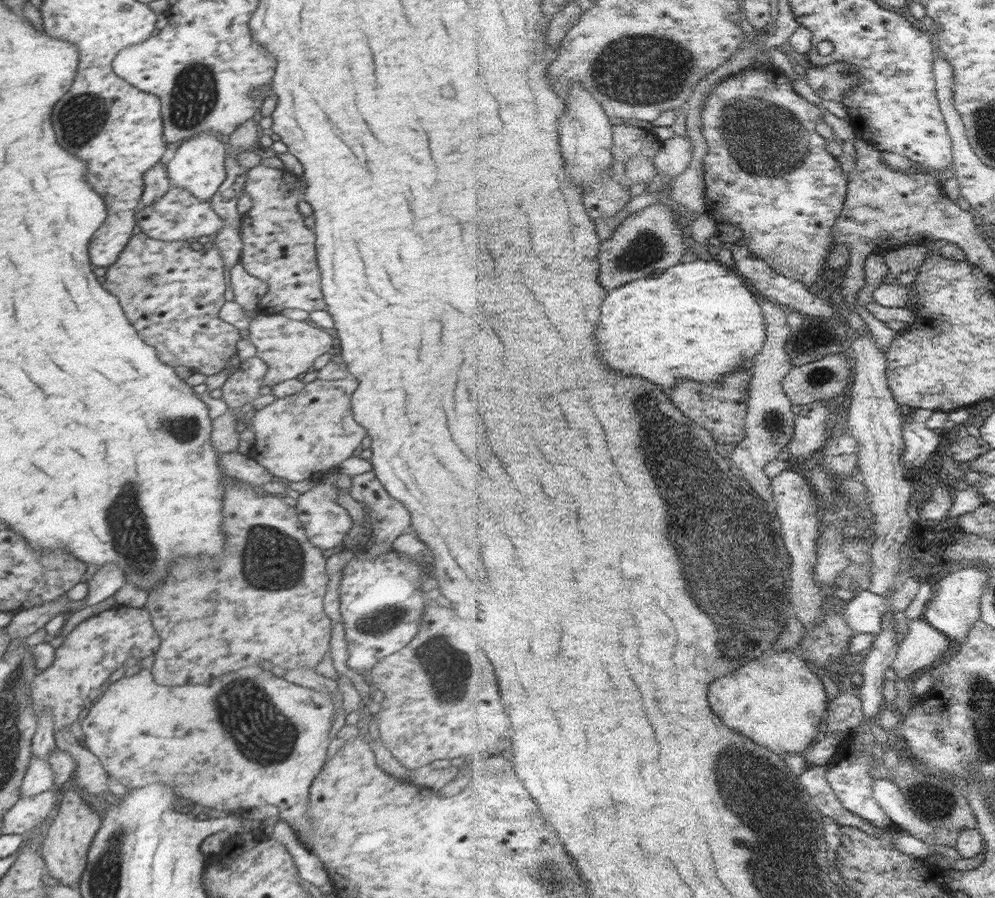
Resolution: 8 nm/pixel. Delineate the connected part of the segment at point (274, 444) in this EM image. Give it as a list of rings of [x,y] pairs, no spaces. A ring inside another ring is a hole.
[[[353,377],[336,379],[329,385],[307,394],[302,388],[302,398],[298,412],[292,412],[293,395],[276,399],[273,403],[257,410],[250,424],[254,442],[247,448],[250,458],[286,482],[300,482],[311,478],[314,472],[331,473],[343,460],[358,453],[362,439],[367,436],[366,429],[352,418],[330,418],[340,414],[338,410],[348,404],[351,406],[353,392],[359,382]]]

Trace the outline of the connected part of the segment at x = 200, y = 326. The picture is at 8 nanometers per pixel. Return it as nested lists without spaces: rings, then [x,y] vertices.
[[[142,232],[132,235],[125,249],[119,254],[118,260],[107,268],[104,278],[102,279],[103,287],[109,290],[114,296],[118,297],[120,306],[123,308],[128,321],[139,332],[139,335],[144,339],[146,344],[153,346],[157,350],[158,358],[170,366],[186,366],[194,372],[205,374],[207,377],[221,372],[227,367],[228,361],[235,355],[236,344],[240,340],[238,328],[231,326],[221,320],[218,316],[220,308],[229,298],[229,290],[224,281],[224,261],[220,251],[215,246],[206,246],[204,250],[194,250],[190,247],[187,241],[159,241],[150,238]]]

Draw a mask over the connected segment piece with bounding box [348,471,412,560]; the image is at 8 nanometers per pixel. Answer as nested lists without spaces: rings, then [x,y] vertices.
[[[374,471],[364,472],[363,474],[354,475],[351,477],[351,489],[348,492],[354,500],[365,504],[369,508],[370,522],[375,523],[376,530],[380,530],[382,534],[376,534],[378,538],[372,538],[370,544],[363,546],[362,556],[364,558],[378,558],[382,554],[392,552],[394,542],[398,537],[412,529],[411,514],[406,510],[406,507],[399,500],[390,496],[383,485],[375,475]]]

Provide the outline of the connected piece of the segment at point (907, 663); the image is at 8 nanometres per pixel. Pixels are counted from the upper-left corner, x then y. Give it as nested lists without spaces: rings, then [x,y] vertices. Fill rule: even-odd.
[[[913,619],[892,669],[899,679],[909,679],[915,671],[930,667],[940,654],[948,650],[950,641],[926,619]]]

